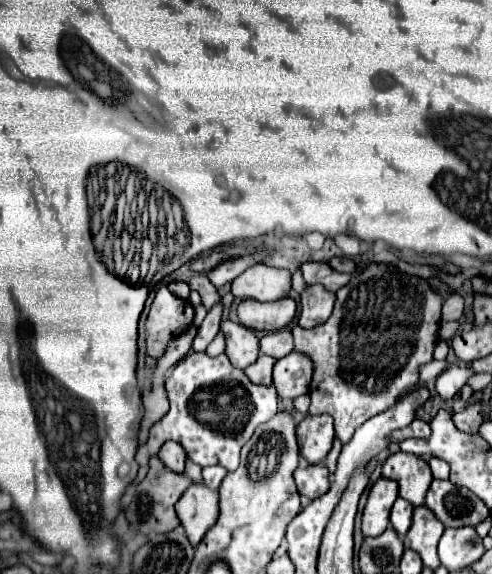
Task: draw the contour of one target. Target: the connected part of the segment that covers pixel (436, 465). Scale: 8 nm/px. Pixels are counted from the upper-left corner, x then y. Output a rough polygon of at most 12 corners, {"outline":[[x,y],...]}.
{"outline":[[431,458],[433,478],[449,478],[449,466],[441,458]]}

